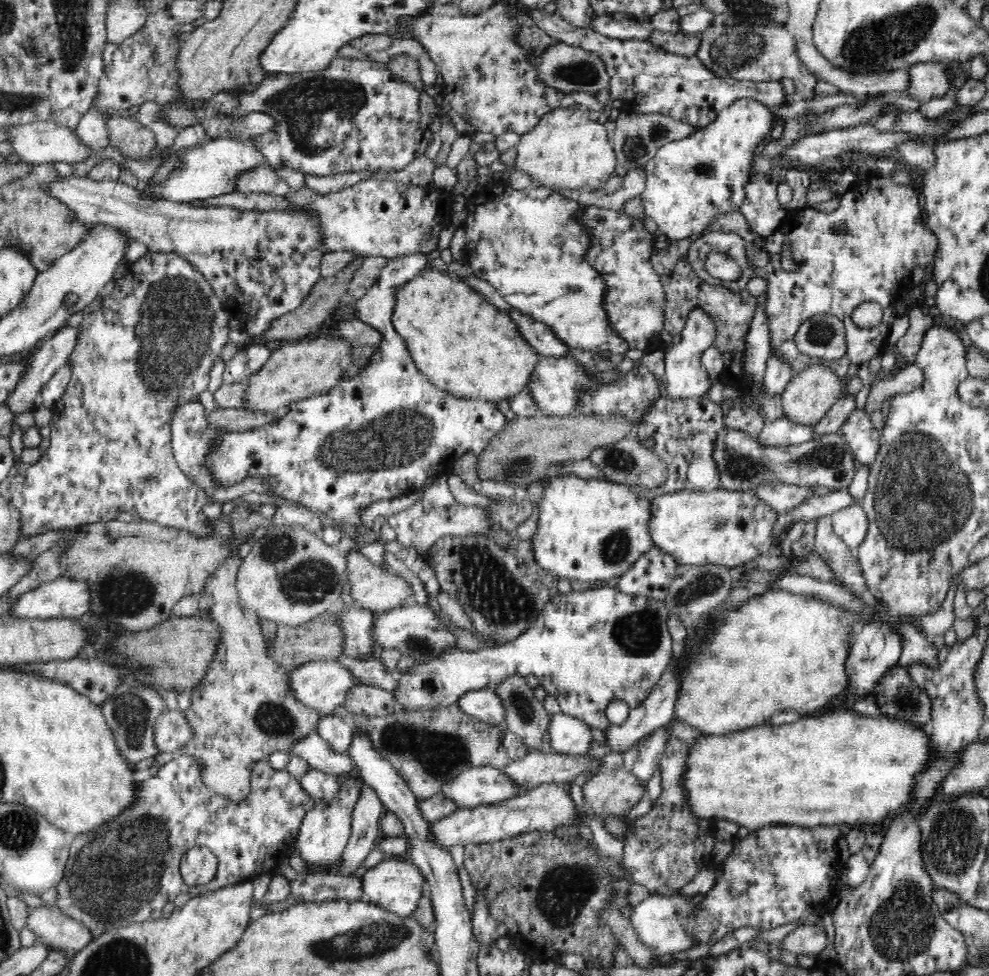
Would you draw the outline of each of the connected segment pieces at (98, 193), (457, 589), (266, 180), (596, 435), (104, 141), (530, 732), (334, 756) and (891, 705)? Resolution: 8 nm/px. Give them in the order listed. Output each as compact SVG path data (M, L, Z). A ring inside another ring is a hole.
M76 175L66 176L65 179L56 176L52 182L42 183L40 188L64 205L76 221L119 227L119 230L126 230L132 240L143 242L152 252L174 253L186 259L204 275L208 286L212 287L231 318L240 320L241 328L248 332L249 342L259 342L274 319L296 310L321 277L320 258L323 254L316 249L320 233L312 224L312 217L300 216L300 213L282 209L260 212L226 206L195 207L177 205L176 202L148 202L141 198L140 186L131 187L119 179L94 181Z
M502 496L495 497L494 500L490 499L490 506L484 508L488 519L488 530L484 534L443 537L425 553L427 561L432 566L432 572L436 572L442 592L447 592L452 598L456 598L470 618L472 626L485 638L496 640L497 644L512 640L528 630L538 618L544 605L560 594L558 578L533 562L530 542L518 541L516 526L529 518L533 508L533 501L529 498L520 502Z
M270 166L252 169L246 176L240 177L238 181L240 192L264 192L284 197L292 192L287 179Z
M568 415L564 417L510 417L505 428L489 440L489 444L477 456L477 478L494 480L500 484L512 484L528 488L534 481L544 478L550 468L558 468L566 462L588 459L594 448L615 444L635 435L633 426L621 418Z
M89 109L82 114L78 124L72 128L72 133L82 145L94 152L105 149L108 146L108 131L104 128L106 117L108 115Z
M516 674L495 685L494 693L498 695L500 703L504 707L504 723L501 728L512 731L517 736L518 741L524 744L526 753L540 751L538 748L540 748L542 736L548 728L550 715L547 713L544 703L534 696L534 688L528 686L525 677Z
M310 732L298 740L292 740L292 744L288 746L287 754L304 759L310 768L334 775L337 778L355 773L355 766L353 766L348 753L332 751L330 745L320 738L318 733Z
M898 662L892 664L871 694L874 696L877 708L880 709L879 716L886 717L888 720L902 721L922 732L928 731L932 718L931 695L926 690L922 690L916 680L912 679L909 667L902 666Z

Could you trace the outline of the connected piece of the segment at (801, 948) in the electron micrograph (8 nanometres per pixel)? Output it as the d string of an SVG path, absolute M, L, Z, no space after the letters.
M819 924L799 926L792 930L775 948L800 956L818 956L826 948L826 931Z

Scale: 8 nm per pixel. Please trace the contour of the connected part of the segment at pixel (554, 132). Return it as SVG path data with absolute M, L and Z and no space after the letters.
M577 105L560 106L540 116L532 130L520 135L515 147L518 154L513 168L524 171L540 187L601 190L617 166L606 127L587 108Z

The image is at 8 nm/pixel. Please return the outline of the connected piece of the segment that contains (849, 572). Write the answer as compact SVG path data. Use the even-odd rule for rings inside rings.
M831 516L816 518L815 550L829 565L840 585L850 589L870 606L876 604L875 596L866 587L859 559L834 533Z

